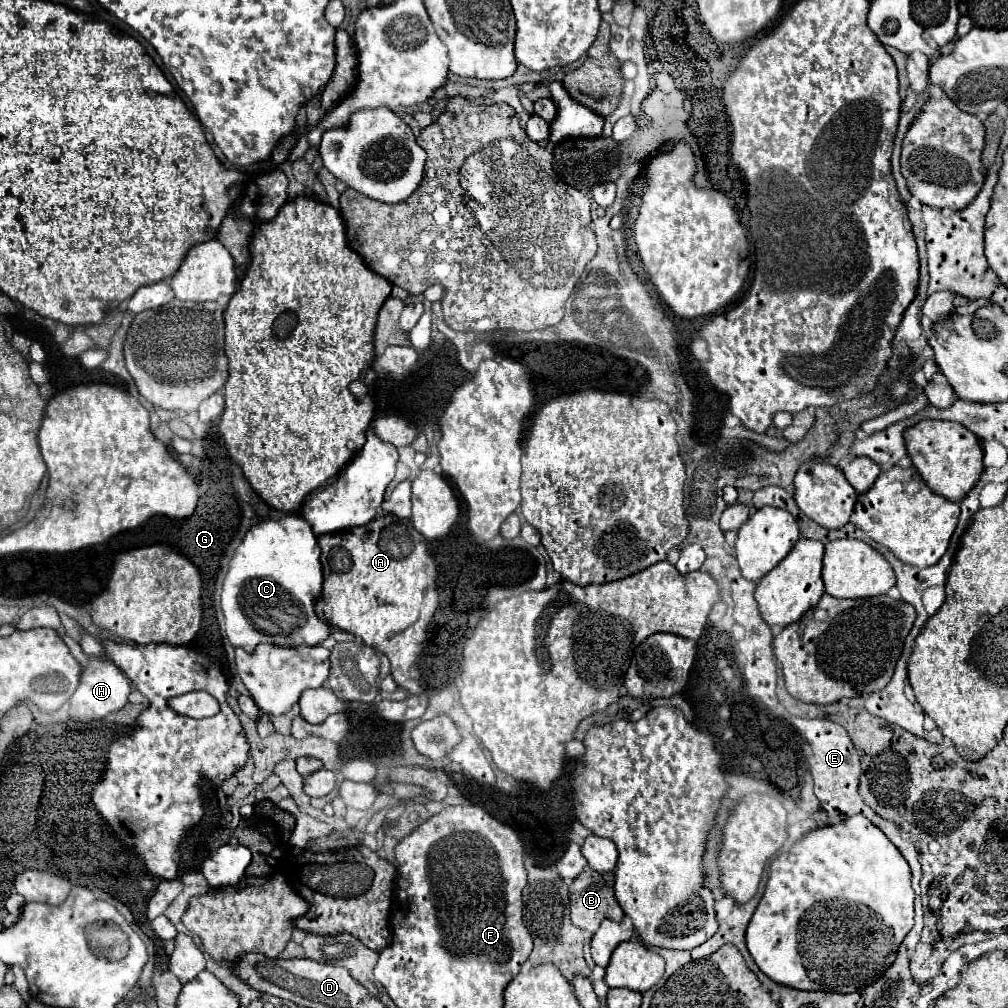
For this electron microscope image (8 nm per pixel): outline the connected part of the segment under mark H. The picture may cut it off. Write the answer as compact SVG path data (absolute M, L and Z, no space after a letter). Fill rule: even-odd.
M91 657L89 667L83 669L79 687L69 701L71 703L69 715L71 715L73 721L81 721L81 723L103 719L105 715L125 707L129 693L131 693L131 681L121 673L119 667L115 667L111 661L99 661L95 657Z

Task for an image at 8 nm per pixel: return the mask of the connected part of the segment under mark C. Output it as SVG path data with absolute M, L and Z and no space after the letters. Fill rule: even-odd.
M299 515L269 519L247 531L231 559L221 593L225 631L233 647L243 647L245 651L255 651L259 643L313 647L329 637L329 623L321 621L313 609L315 599L321 597L323 583L319 555L317 537Z

